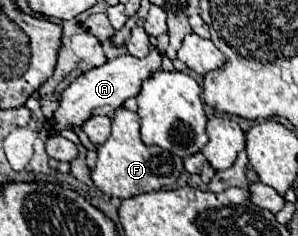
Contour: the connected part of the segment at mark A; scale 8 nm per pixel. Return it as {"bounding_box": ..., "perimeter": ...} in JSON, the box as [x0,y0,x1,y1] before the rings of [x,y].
{"bounding_box":[46,47,162,137],"perimeter":[[[156,47],[150,49],[150,55],[144,59],[136,59],[132,55],[122,55],[116,57],[112,61],[106,61],[102,67],[90,69],[88,73],[80,75],[74,83],[70,83],[58,101],[58,109],[54,111],[52,119],[46,119],[48,125],[48,137],[56,137],[60,135],[60,131],[64,129],[74,129],[80,127],[84,121],[88,121],[94,115],[106,115],[112,117],[114,111],[118,107],[122,107],[122,103],[128,97],[136,97],[140,93],[140,85],[144,79],[148,79],[152,73],[156,73],[162,65],[162,57],[156,51]]]}

